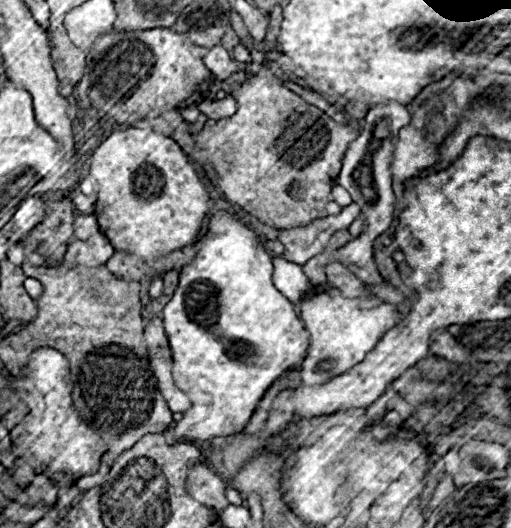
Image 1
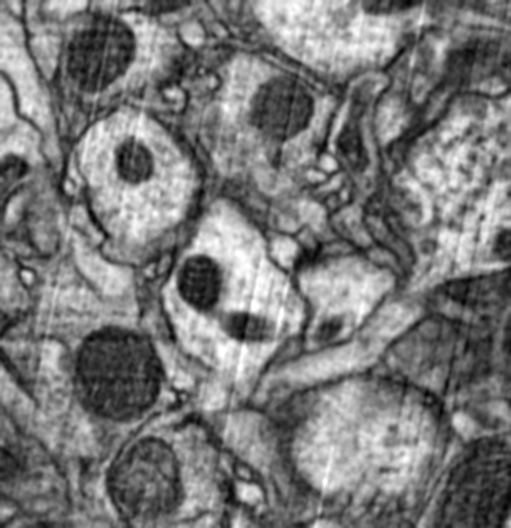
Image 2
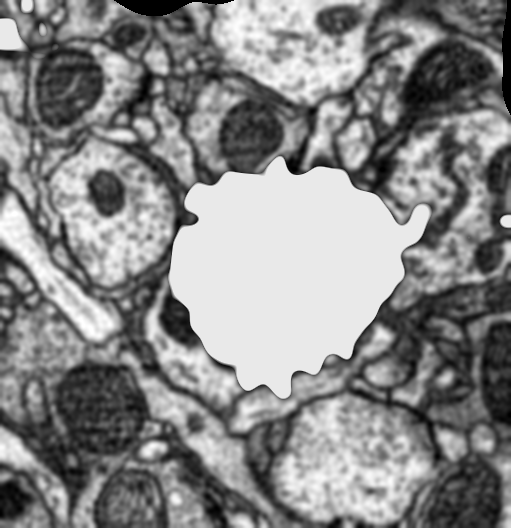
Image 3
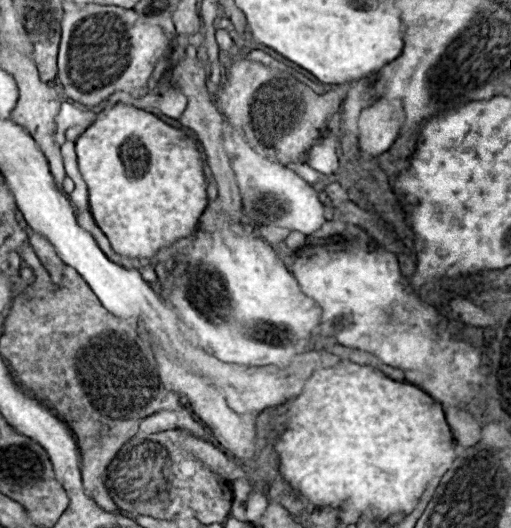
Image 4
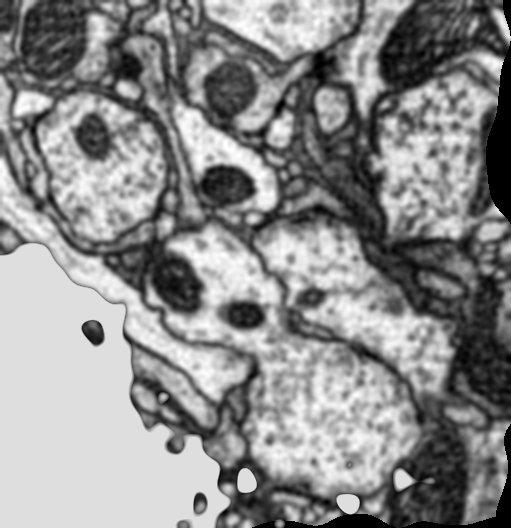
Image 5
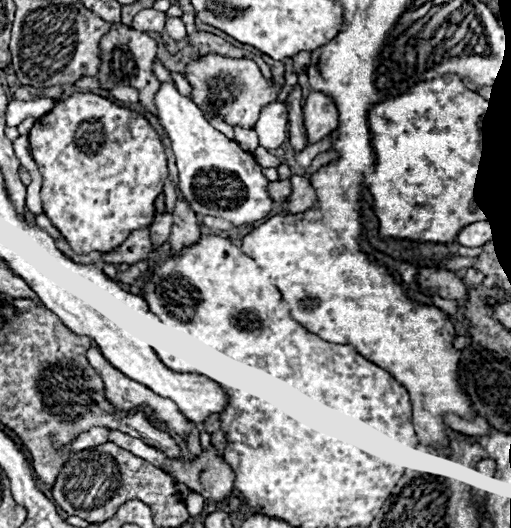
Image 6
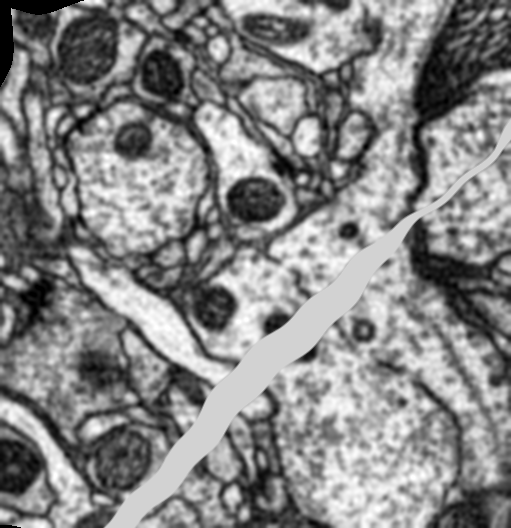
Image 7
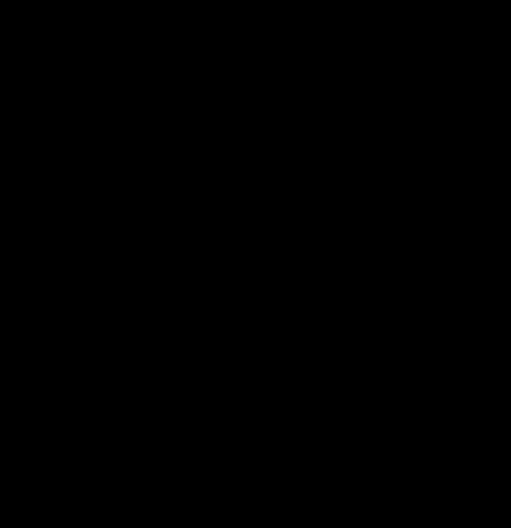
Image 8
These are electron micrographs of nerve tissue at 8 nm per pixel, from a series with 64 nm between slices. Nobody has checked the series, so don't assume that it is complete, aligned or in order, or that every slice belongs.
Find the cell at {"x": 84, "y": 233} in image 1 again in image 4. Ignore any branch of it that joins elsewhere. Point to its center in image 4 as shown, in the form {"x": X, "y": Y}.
{"x": 86, "y": 220}

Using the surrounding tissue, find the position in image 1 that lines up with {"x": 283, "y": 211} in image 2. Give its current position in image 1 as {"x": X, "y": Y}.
{"x": 292, "y": 240}

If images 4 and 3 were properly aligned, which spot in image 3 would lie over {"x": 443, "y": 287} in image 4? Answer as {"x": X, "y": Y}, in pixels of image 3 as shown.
{"x": 422, "y": 304}

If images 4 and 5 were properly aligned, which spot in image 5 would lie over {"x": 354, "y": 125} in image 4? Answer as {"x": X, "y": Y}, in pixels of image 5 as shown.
{"x": 312, "y": 102}

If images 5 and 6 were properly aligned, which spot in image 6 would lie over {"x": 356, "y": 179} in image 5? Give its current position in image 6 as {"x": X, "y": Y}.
{"x": 348, "y": 184}

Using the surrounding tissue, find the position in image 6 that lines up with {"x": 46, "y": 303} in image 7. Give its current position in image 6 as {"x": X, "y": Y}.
{"x": 12, "y": 328}

